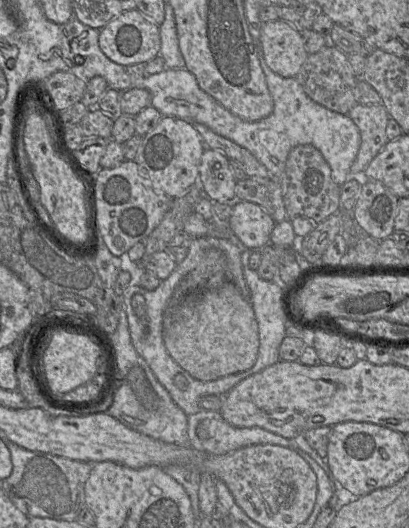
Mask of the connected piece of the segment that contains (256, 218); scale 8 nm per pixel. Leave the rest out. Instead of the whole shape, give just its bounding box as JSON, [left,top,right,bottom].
[227,200,276,249]

